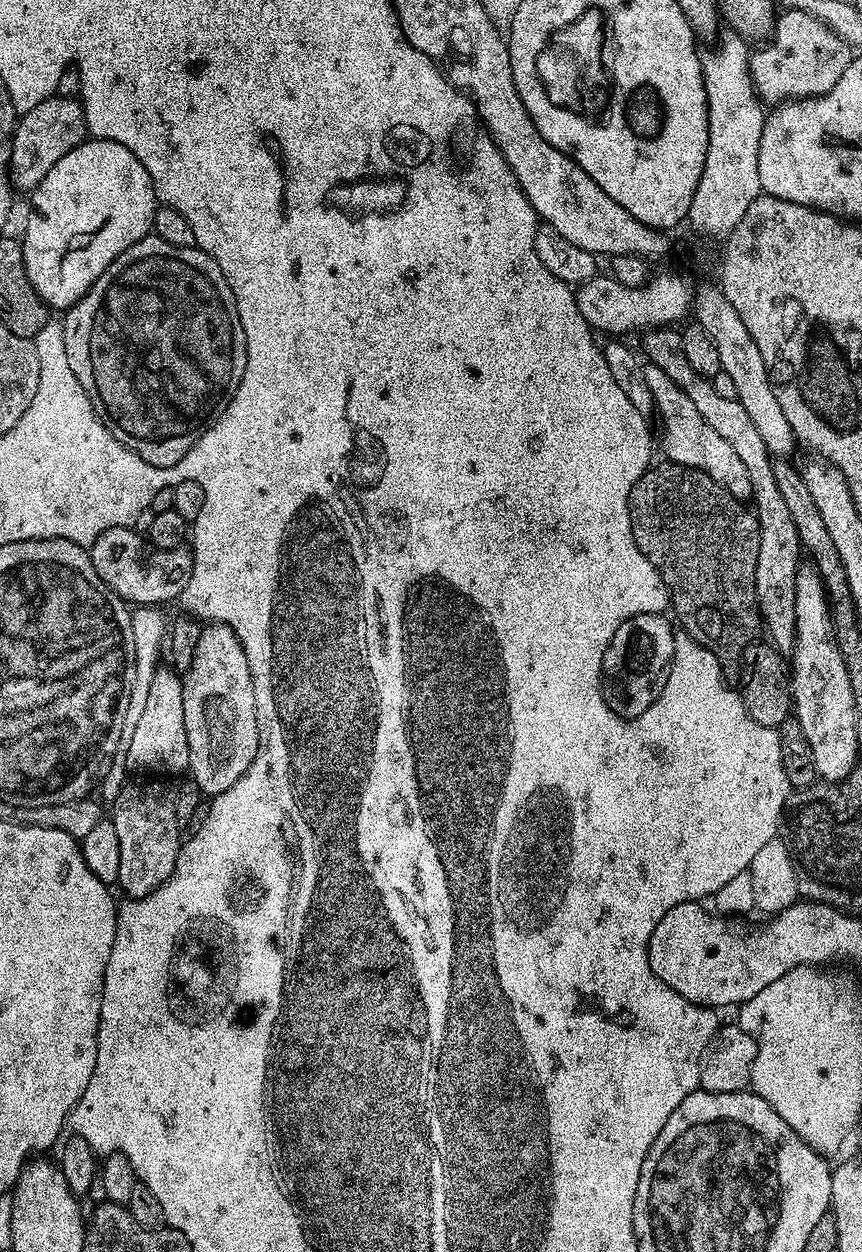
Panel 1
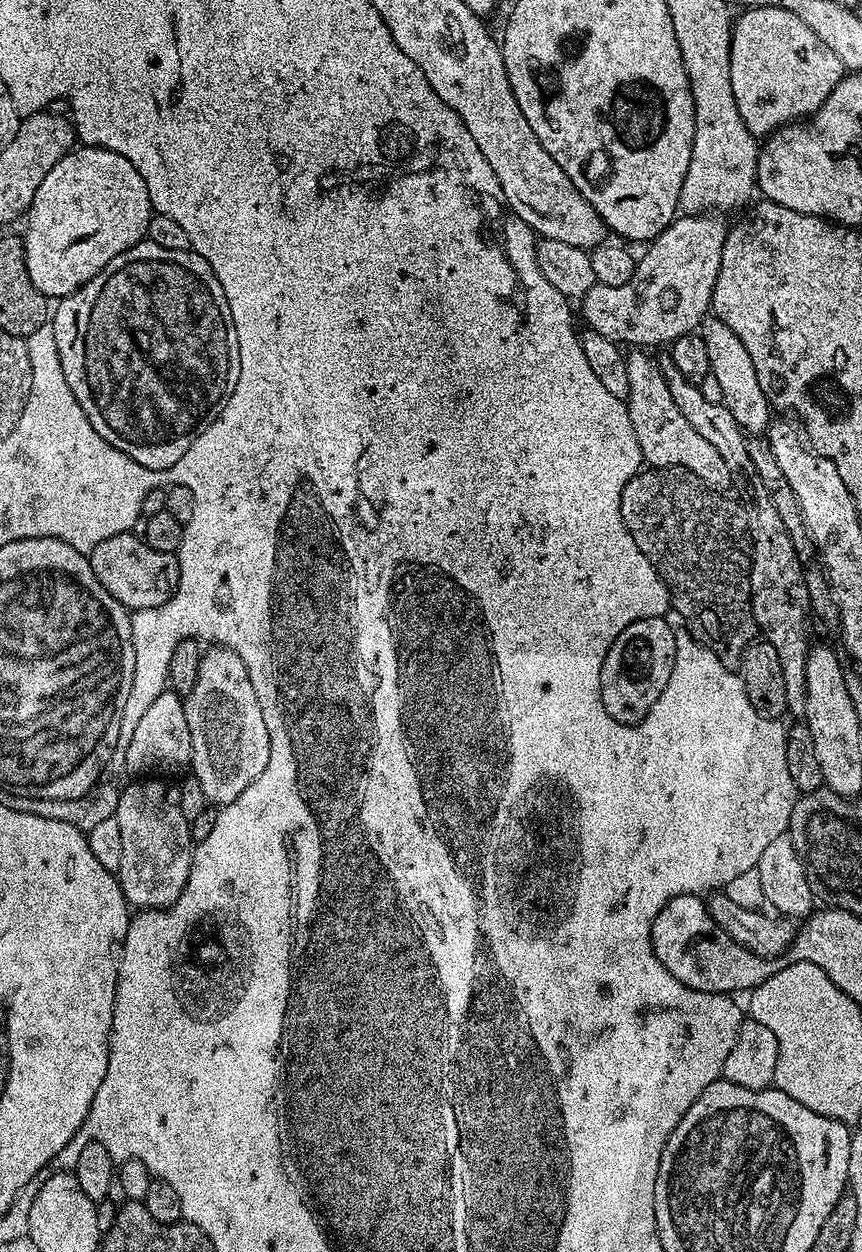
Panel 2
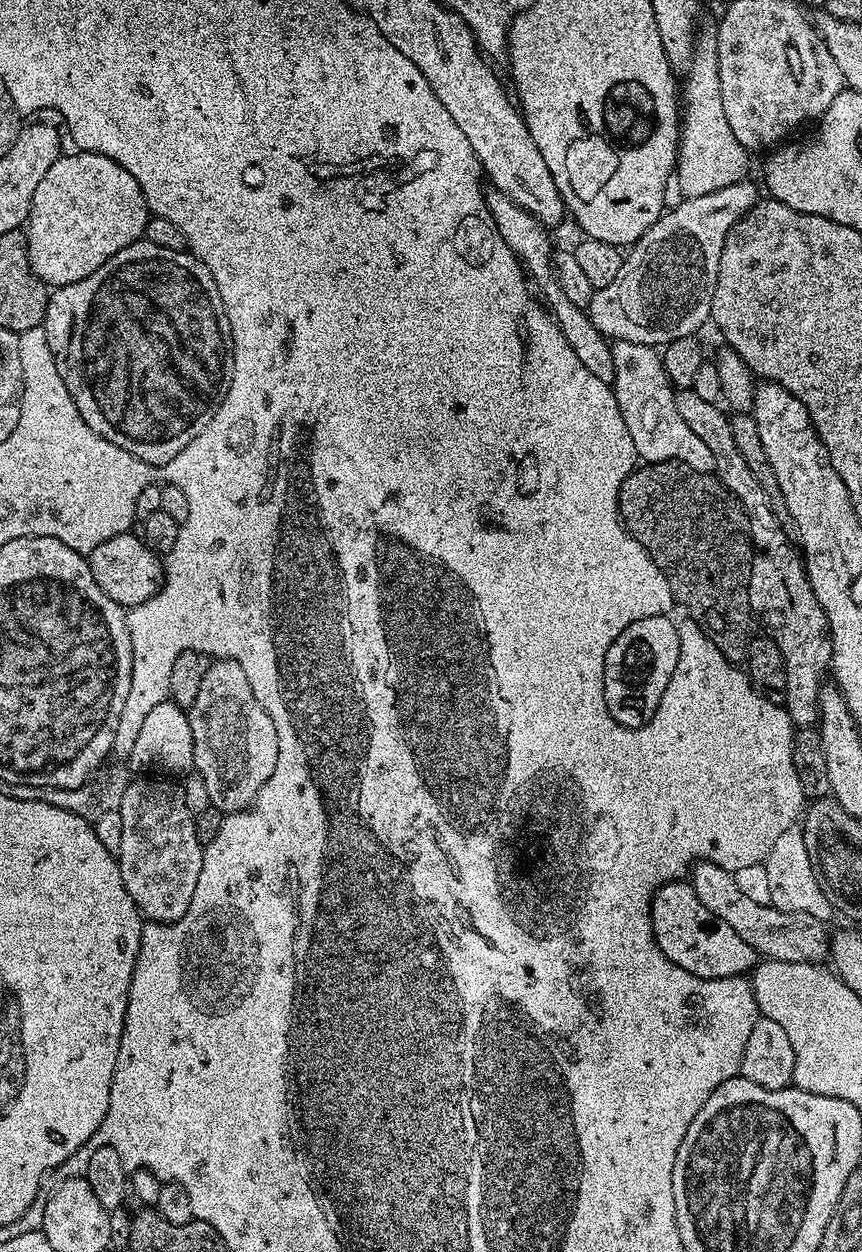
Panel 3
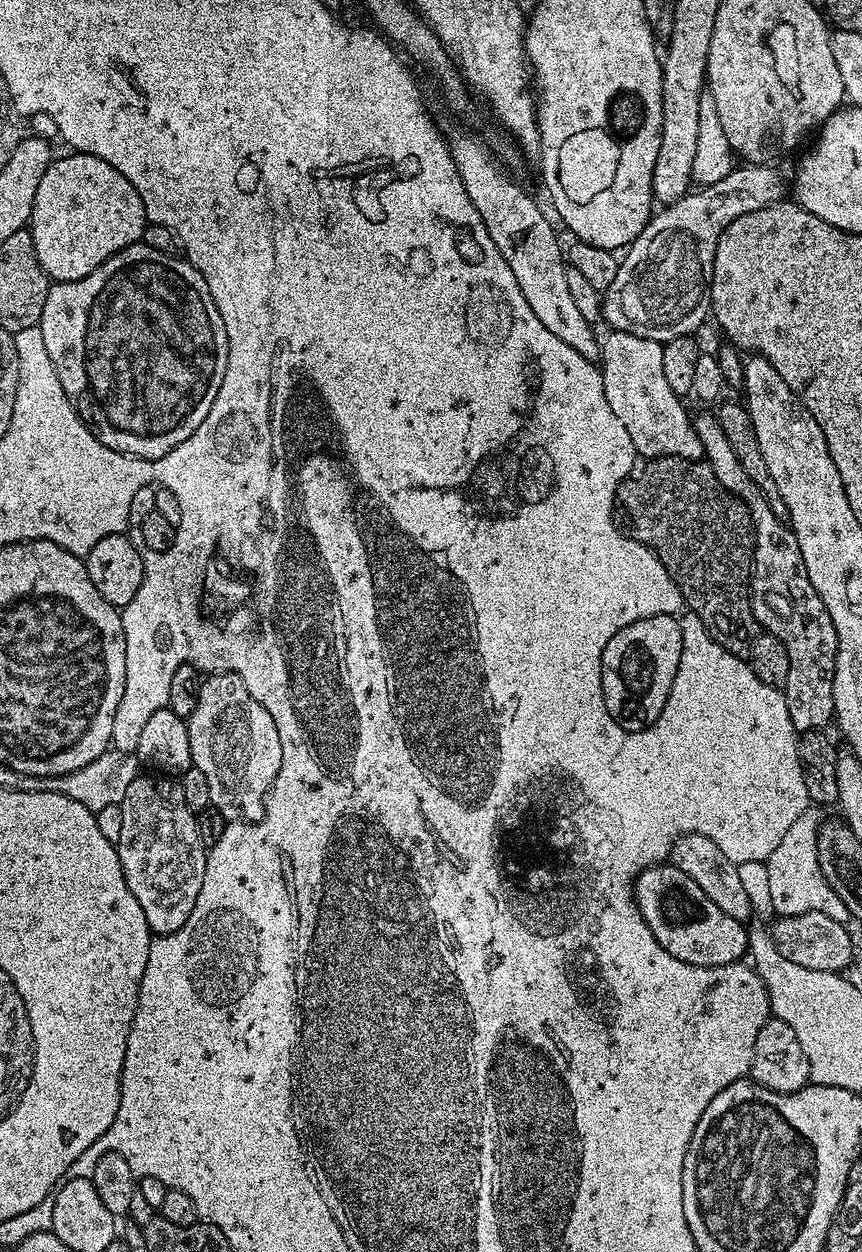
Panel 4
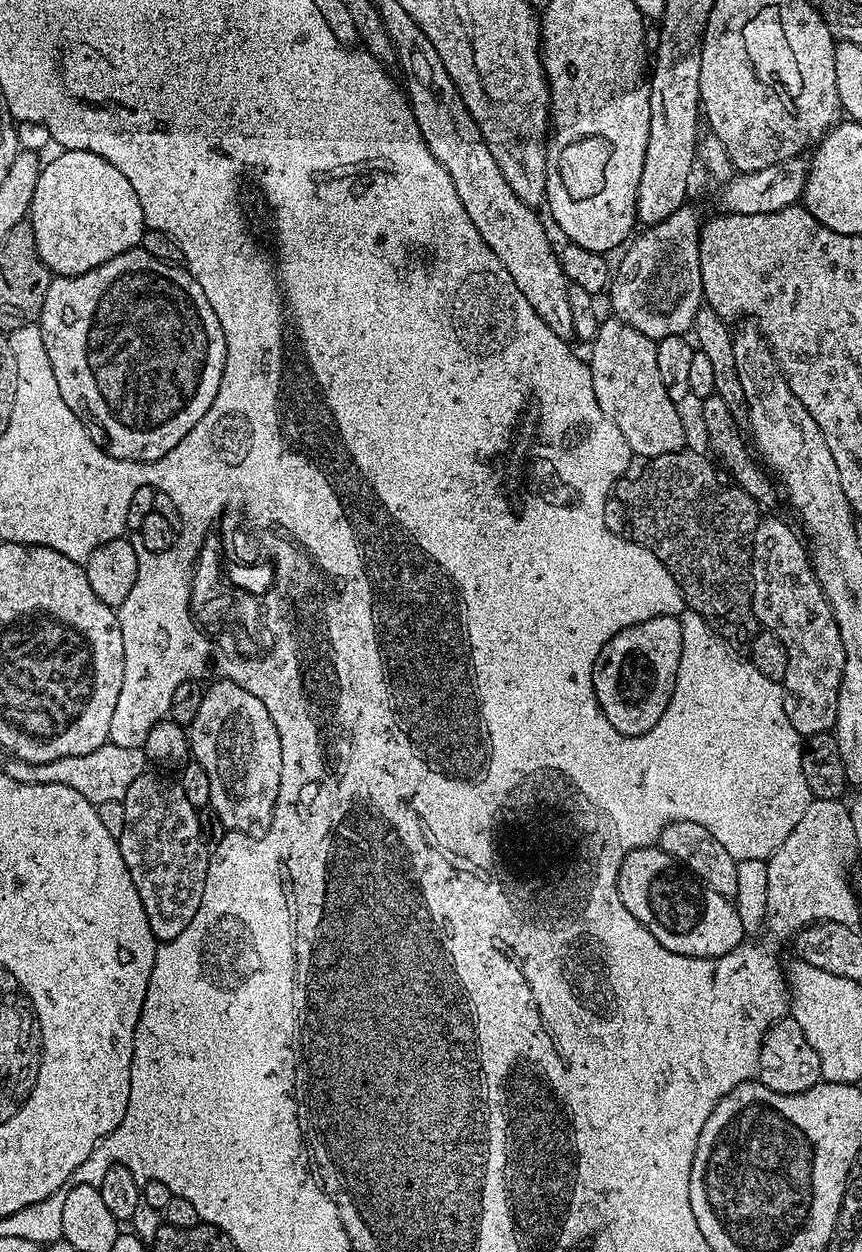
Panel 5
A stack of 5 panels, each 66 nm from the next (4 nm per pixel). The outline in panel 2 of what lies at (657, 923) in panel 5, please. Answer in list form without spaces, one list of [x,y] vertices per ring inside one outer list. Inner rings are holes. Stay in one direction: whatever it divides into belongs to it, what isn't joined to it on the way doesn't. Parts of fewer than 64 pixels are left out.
[[[693,894],[665,899],[662,910],[652,920],[652,949],[658,962],[662,962],[678,982],[699,992],[737,994],[743,988],[758,987],[770,974],[769,961],[734,942],[734,938],[714,922],[707,903],[700,898]]]

